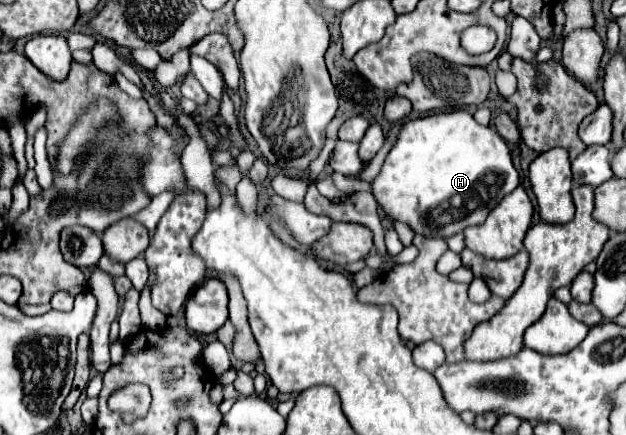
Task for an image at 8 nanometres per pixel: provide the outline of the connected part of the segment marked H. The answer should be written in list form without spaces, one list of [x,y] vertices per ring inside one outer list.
[[[459,109],[433,113],[425,118],[405,122],[397,144],[387,154],[381,172],[373,180],[373,196],[387,216],[409,224],[415,234],[449,238],[469,226],[481,224],[487,214],[519,186],[519,174],[511,160],[511,150],[497,130],[475,122],[473,114]]]

